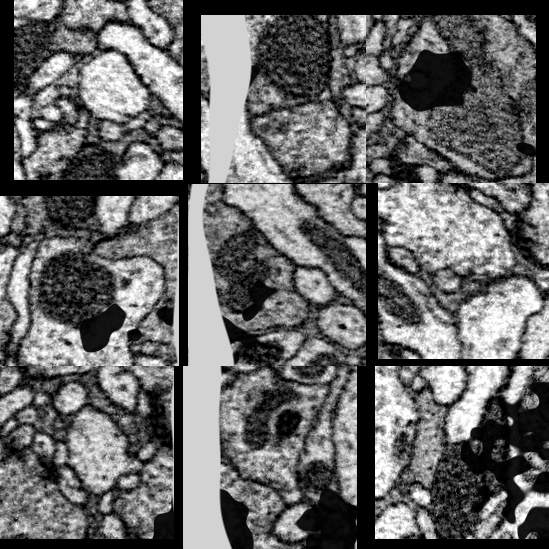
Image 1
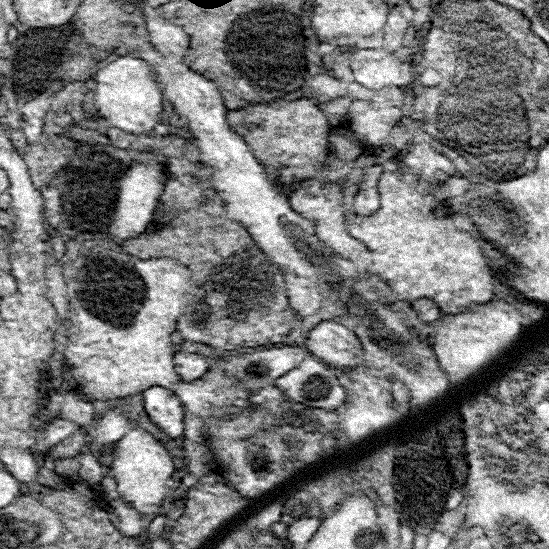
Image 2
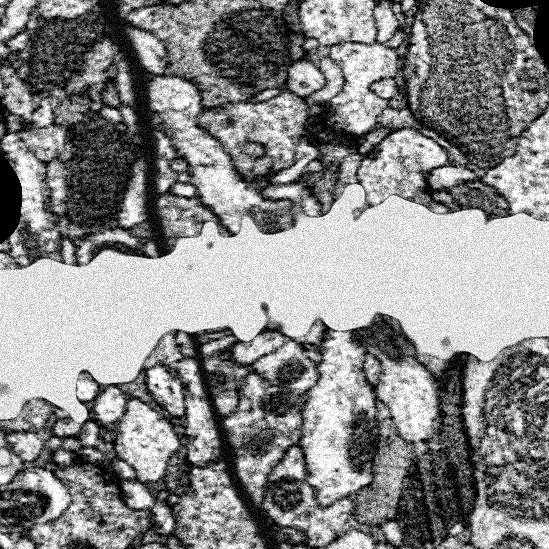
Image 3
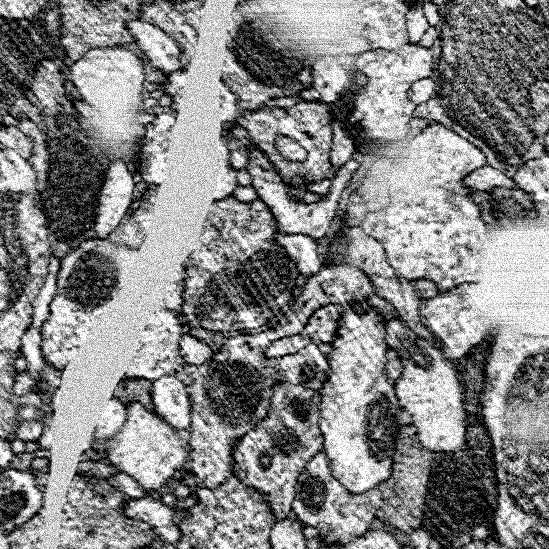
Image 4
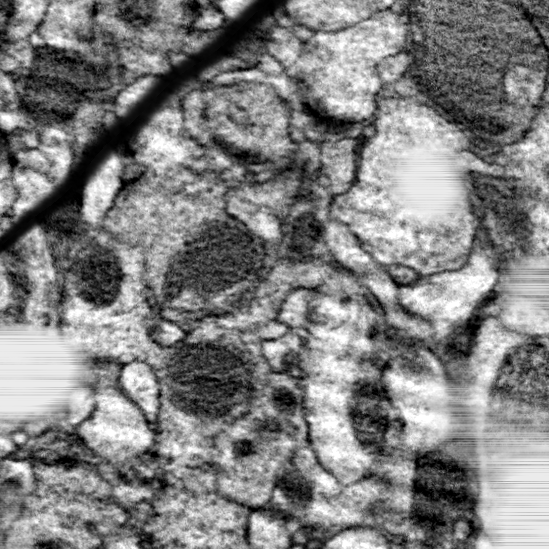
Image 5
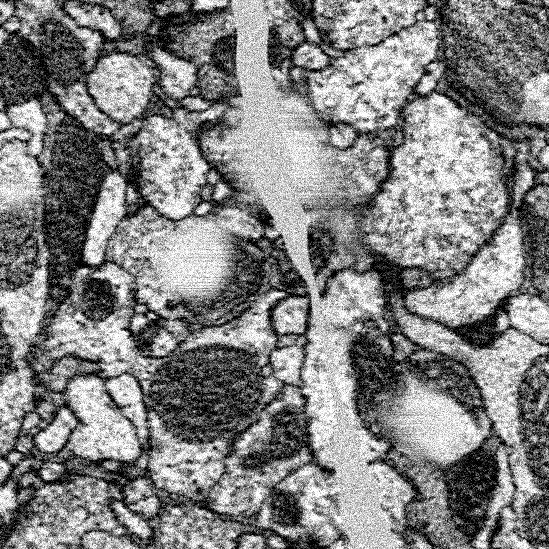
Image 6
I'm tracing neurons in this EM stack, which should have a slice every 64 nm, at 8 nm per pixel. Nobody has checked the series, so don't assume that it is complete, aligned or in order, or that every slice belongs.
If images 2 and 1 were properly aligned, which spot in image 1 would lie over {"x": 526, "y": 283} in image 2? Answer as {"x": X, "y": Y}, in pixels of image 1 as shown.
{"x": 548, "y": 250}

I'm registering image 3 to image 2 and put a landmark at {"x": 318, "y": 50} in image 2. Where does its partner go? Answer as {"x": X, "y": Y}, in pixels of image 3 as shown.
{"x": 305, "y": 44}

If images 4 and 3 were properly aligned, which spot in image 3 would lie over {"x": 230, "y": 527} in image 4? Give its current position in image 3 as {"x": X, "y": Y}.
{"x": 225, "y": 515}

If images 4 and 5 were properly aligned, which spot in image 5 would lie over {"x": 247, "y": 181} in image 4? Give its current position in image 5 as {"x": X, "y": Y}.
{"x": 198, "y": 151}

